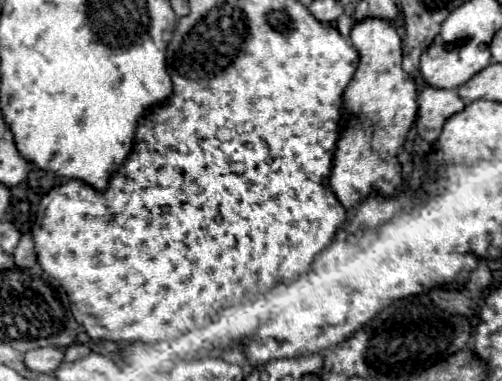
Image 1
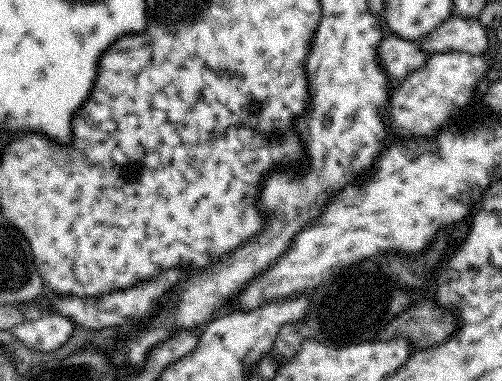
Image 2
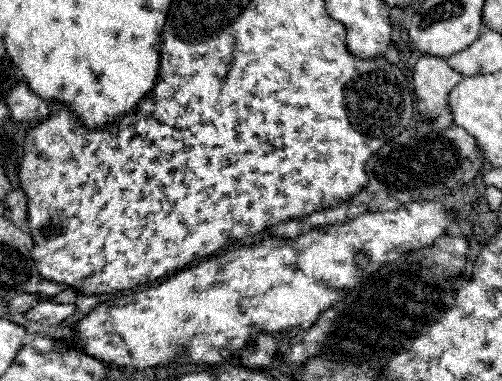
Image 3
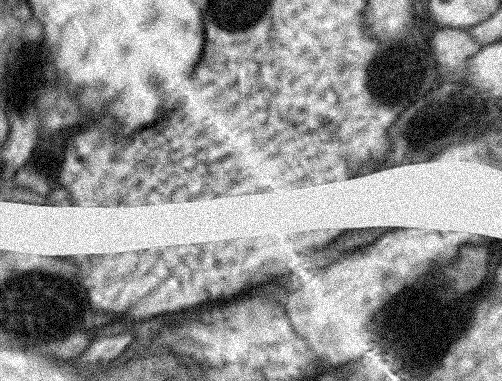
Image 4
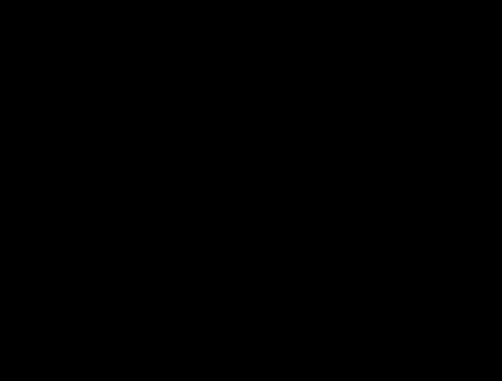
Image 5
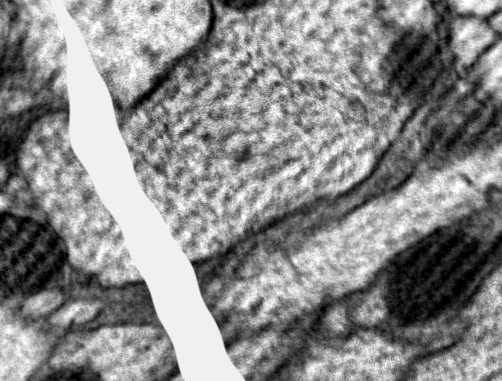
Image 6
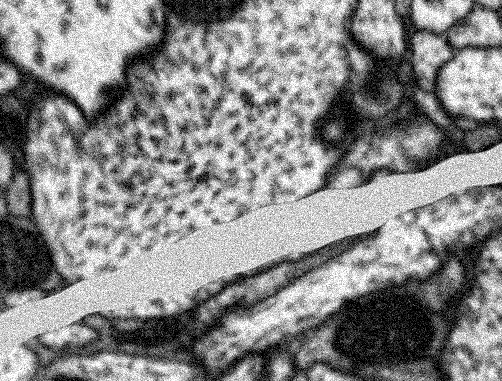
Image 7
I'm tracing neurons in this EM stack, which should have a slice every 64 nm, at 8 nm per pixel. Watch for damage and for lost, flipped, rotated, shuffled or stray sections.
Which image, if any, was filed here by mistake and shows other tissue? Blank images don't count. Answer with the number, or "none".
none

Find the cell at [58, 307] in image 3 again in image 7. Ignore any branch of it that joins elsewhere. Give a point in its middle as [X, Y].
[60, 336]

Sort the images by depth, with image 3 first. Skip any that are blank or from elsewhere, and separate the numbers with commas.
3, 4, 6, 7, 1, 2

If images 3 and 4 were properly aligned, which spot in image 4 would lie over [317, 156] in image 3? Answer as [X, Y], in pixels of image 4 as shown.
[342, 136]

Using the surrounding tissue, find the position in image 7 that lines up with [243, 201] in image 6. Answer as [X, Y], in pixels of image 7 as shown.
[200, 212]

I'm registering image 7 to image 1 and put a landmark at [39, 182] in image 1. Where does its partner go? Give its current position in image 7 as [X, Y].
[23, 96]

